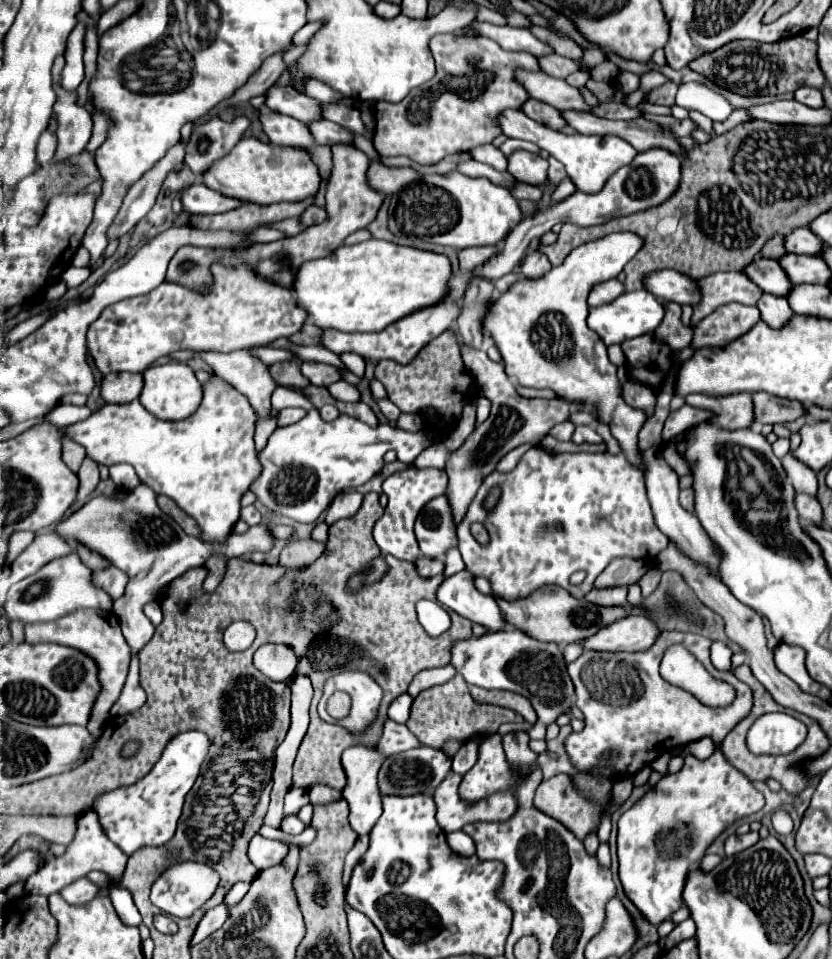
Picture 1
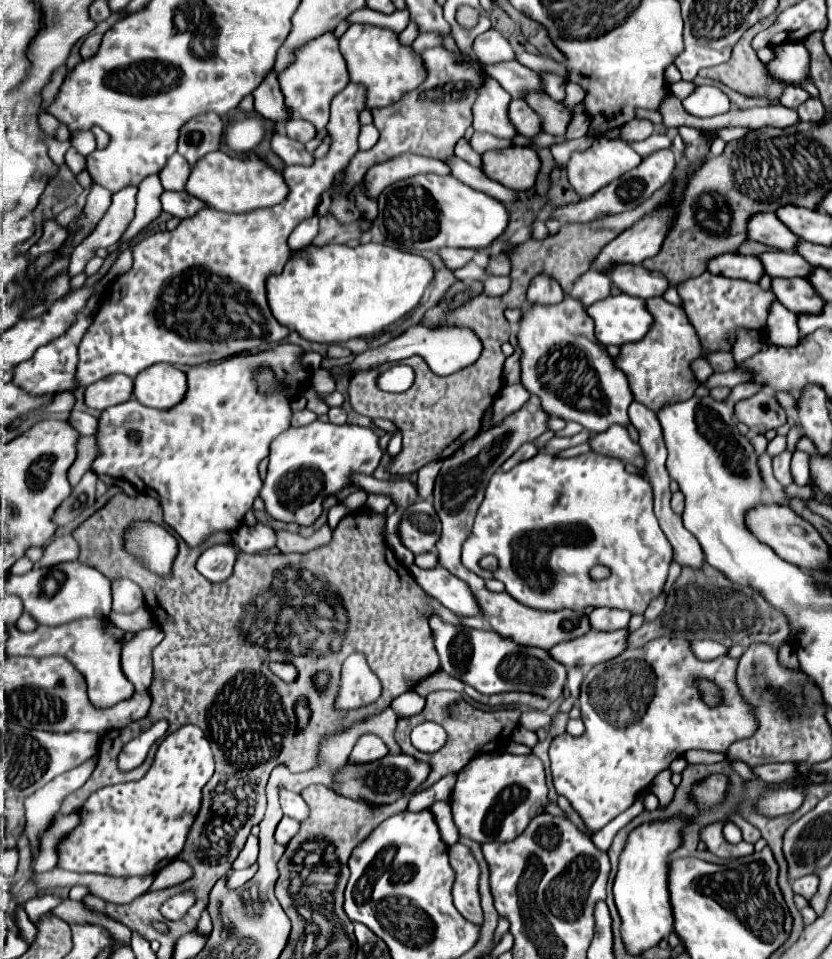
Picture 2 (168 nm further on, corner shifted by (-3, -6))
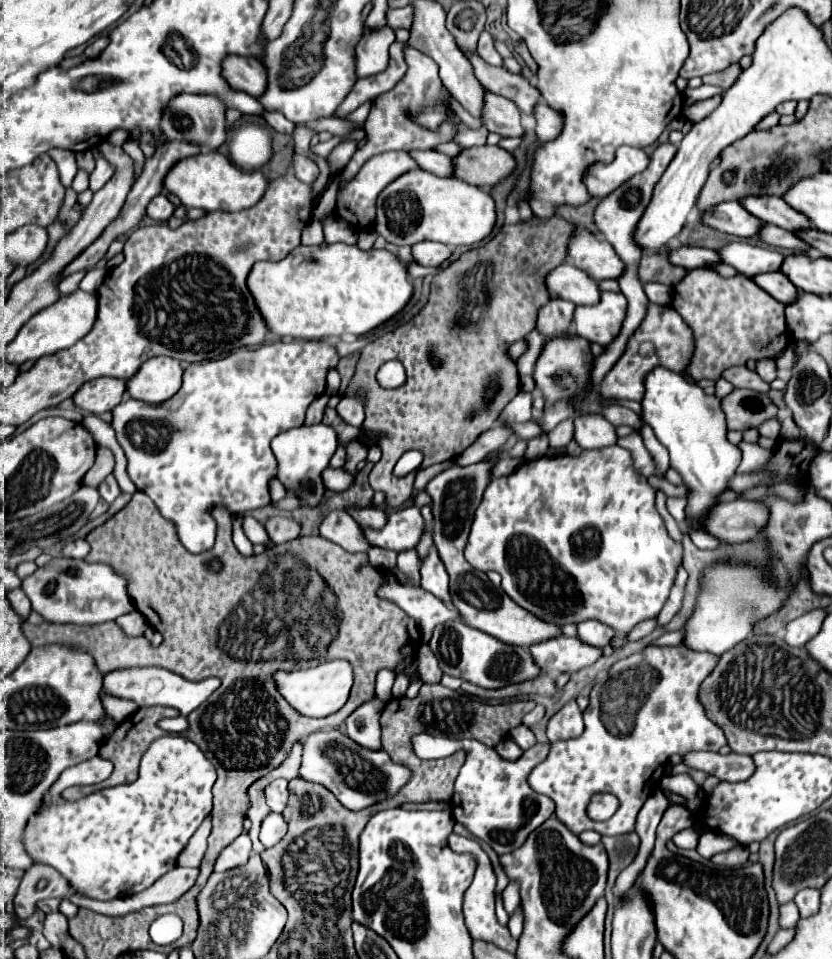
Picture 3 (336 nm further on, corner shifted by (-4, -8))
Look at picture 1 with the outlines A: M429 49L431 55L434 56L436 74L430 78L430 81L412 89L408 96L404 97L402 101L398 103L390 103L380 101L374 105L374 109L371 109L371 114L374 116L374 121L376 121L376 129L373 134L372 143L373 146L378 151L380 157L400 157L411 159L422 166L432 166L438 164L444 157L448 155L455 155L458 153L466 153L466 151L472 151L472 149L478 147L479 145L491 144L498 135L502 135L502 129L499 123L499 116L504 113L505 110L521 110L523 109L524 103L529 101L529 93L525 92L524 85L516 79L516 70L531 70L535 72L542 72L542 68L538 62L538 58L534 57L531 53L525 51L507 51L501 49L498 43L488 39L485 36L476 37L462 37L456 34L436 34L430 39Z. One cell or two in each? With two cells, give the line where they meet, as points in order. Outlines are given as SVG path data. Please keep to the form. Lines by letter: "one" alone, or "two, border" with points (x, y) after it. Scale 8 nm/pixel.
A: one

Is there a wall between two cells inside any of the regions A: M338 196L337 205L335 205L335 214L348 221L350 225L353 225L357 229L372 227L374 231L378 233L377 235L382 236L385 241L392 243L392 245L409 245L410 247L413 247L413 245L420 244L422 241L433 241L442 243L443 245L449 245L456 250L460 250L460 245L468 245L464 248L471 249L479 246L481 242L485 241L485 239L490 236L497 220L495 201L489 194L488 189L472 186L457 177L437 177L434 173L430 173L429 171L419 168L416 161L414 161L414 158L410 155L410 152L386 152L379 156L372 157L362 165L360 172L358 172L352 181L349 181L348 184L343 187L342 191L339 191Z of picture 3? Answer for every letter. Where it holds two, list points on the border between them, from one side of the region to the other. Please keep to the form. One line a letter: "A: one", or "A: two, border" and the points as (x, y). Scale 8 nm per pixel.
A: two, border (418, 168), (413, 168), (398, 176), (379, 194), (376, 198), (372, 226)

